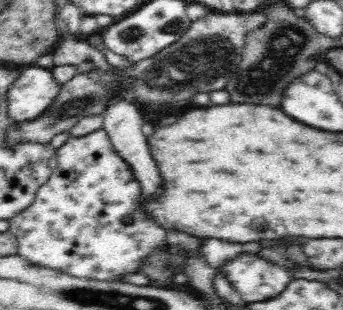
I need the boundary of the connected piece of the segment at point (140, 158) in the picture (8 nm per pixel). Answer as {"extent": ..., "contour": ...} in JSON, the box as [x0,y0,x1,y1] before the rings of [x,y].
{"extent":[103,98,161,194],"contour":[[[115,98],[113,102],[109,103],[107,112],[103,114],[105,117],[104,131],[108,134],[109,140],[113,145],[113,148],[117,151],[117,154],[129,164],[132,174],[135,174],[135,178],[141,182],[141,188],[143,188],[143,194],[157,194],[161,192],[159,190],[159,170],[149,154],[149,146],[145,142],[145,136],[143,136],[143,118],[141,118],[142,112],[137,105],[127,102],[124,98]]]}

